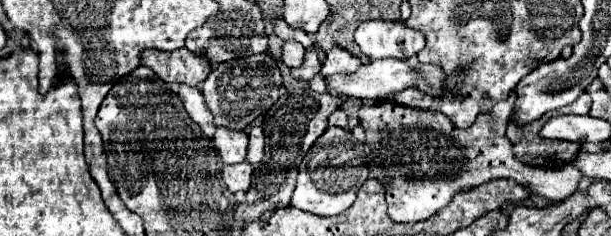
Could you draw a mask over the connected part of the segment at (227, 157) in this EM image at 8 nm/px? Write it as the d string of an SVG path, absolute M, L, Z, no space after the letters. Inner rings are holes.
M216 127L214 133L214 147L218 149L218 155L226 165L240 163L246 159L246 149L248 149L248 135L244 131L236 129L224 129Z

